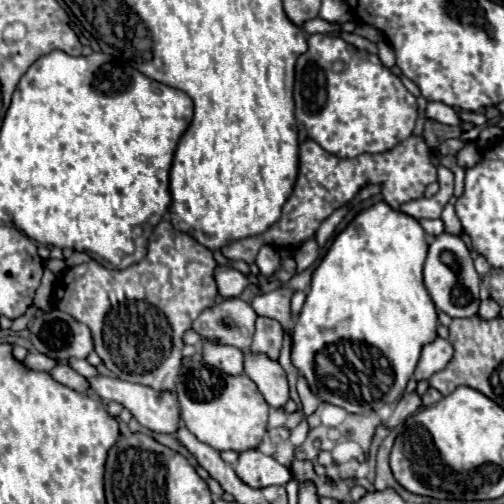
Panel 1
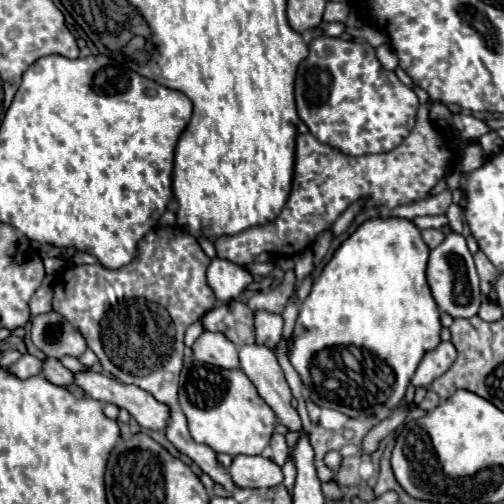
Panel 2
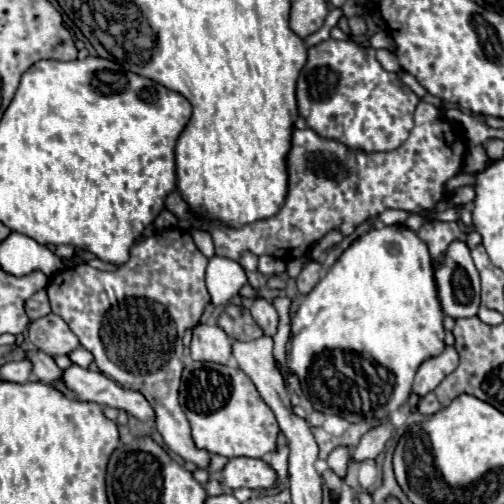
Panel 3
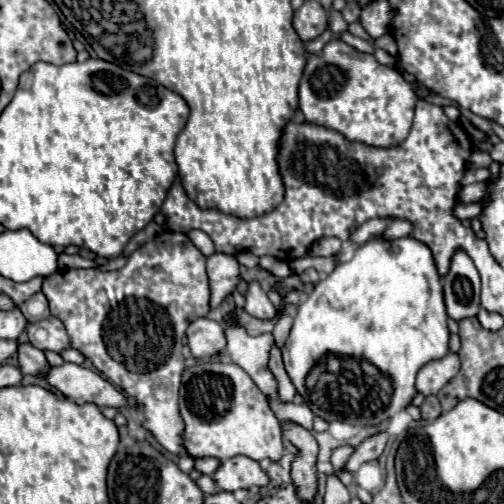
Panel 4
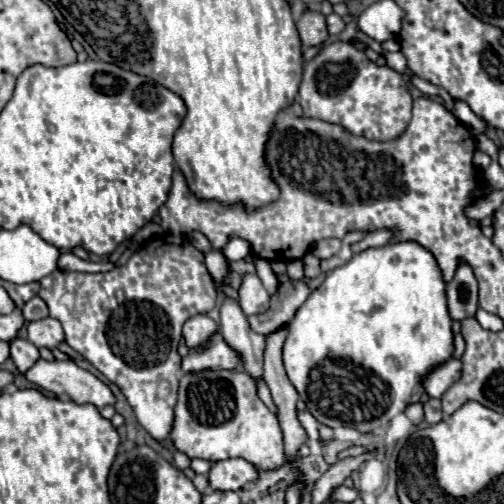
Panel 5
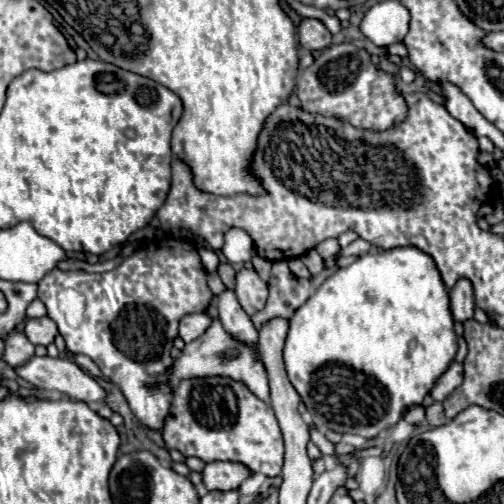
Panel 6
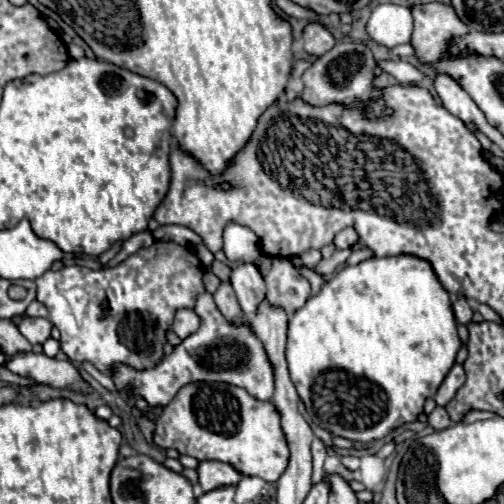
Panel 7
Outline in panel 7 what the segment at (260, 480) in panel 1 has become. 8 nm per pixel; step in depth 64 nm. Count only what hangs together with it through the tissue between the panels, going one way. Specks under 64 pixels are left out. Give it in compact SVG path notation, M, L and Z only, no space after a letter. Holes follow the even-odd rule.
M216 460L200 462L196 472L198 472L198 482L202 492L212 491L221 486L229 487L230 484L235 483L235 480L238 482L242 480L242 476L230 464L216 462Z

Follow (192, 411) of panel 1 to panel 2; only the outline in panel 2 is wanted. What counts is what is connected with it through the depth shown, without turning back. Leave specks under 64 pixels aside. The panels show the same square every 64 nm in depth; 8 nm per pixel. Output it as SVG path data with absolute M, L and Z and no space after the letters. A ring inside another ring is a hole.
M186 360L182 374L180 374L178 402L188 418L188 428L190 428L192 438L198 444L210 446L214 452L224 452L230 456L238 456L238 454L258 456L270 444L270 438L276 428L276 416L274 416L272 408L268 408L268 404L264 404L264 400L260 400L260 394L256 392L256 388L252 388L252 382L248 380L248 376L244 376L244 372L240 372L240 368L226 370L220 366Z

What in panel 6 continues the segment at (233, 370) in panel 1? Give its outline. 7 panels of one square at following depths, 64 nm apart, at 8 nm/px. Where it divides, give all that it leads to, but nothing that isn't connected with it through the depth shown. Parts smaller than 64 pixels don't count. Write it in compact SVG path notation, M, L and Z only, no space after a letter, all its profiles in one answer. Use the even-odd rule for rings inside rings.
M186 314L182 316L180 320L180 326L178 326L178 334L184 342L190 342L194 340L196 336L200 336L204 332L204 328L208 328L210 324L210 318L206 314Z

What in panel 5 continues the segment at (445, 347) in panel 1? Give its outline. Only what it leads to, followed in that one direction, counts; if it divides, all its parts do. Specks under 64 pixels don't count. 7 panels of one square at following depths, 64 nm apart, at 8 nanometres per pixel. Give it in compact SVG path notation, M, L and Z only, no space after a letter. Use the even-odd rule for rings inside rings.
M450 358L448 362L430 372L428 380L424 380L424 388L430 398L440 398L454 382L460 380L460 376L462 376L462 362Z

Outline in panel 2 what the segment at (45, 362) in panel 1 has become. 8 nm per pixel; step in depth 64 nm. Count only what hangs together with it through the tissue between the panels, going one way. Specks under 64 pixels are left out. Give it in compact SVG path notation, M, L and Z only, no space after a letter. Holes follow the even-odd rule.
M24 354L18 362L14 362L10 368L8 368L14 376L18 376L20 380L26 380L30 376L36 376L40 372L40 358L36 356L30 356L30 354Z

